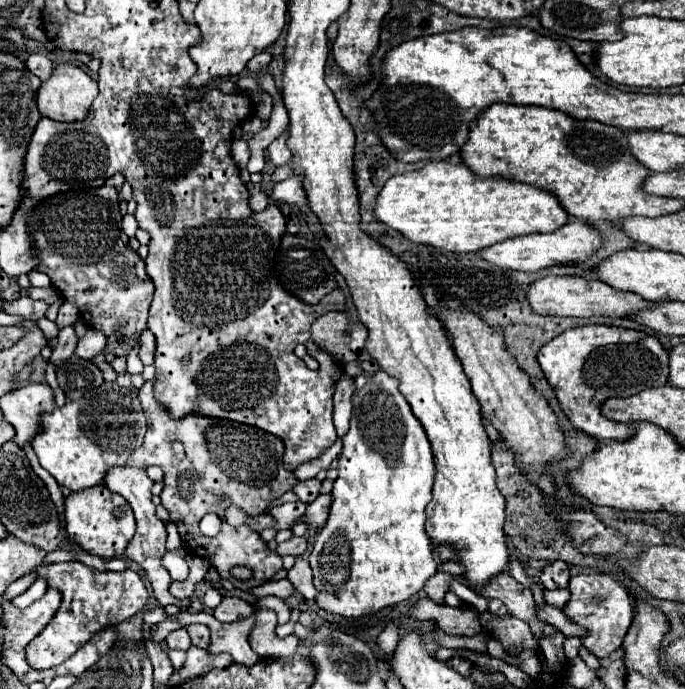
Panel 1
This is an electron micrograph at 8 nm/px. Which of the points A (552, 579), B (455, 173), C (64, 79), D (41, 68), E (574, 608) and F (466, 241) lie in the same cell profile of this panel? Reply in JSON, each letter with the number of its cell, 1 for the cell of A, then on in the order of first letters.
{"A":1,"B":2,"C":3,"D":4,"E":5,"F":2}

